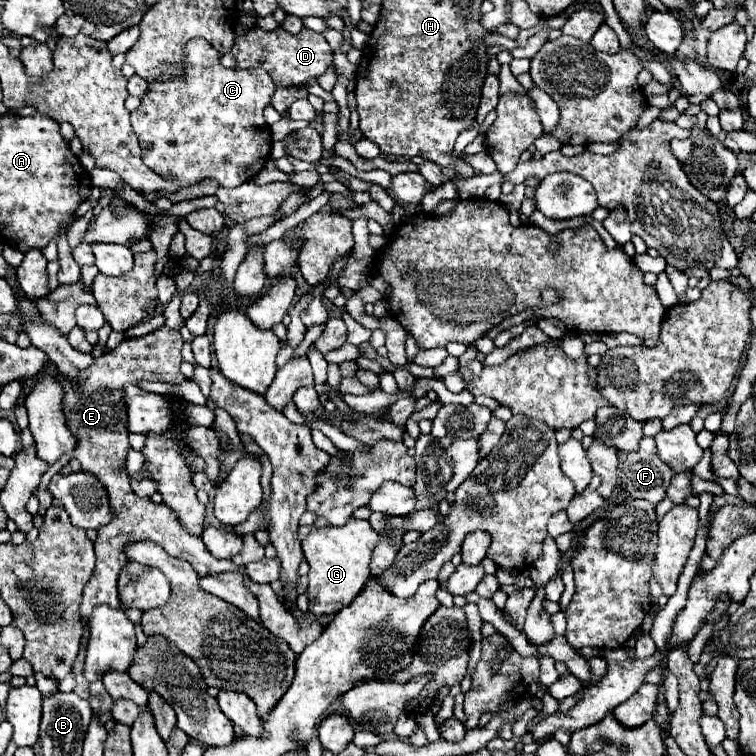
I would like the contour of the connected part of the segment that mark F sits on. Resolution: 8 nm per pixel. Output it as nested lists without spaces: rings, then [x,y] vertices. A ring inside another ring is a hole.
[[[644,436],[640,440],[640,450],[630,452],[620,466],[620,478],[626,492],[632,498],[644,498],[658,504],[666,498],[674,472],[658,458],[654,438]]]

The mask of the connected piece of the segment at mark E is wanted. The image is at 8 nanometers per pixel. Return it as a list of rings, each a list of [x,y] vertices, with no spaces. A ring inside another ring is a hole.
[[[166,326],[140,336],[140,338],[124,338],[112,354],[104,354],[104,370],[98,372],[98,384],[96,380],[88,382],[88,376],[82,376],[80,386],[72,386],[64,376],[60,382],[64,384],[64,414],[68,420],[68,428],[78,438],[76,458],[82,464],[84,472],[96,474],[104,488],[110,494],[114,520],[98,530],[98,538],[94,542],[96,550],[96,570],[92,574],[92,580],[84,588],[82,598],[82,622],[88,622],[90,610],[98,604],[108,604],[112,608],[120,606],[118,598],[118,574],[126,564],[124,558],[124,546],[128,542],[138,540],[152,540],[160,544],[168,554],[188,560],[198,576],[214,574],[214,572],[228,572],[228,570],[240,570],[242,566],[236,566],[232,560],[216,560],[204,546],[202,538],[190,536],[190,532],[180,524],[176,514],[166,504],[154,504],[150,498],[140,498],[130,490],[130,476],[124,470],[126,466],[126,452],[130,450],[128,444],[128,428],[126,428],[126,410],[124,410],[124,384],[136,384],[140,380],[148,382],[168,382],[168,384],[180,384],[184,382],[184,374],[180,372],[182,362],[182,336],[176,330],[170,330]]]

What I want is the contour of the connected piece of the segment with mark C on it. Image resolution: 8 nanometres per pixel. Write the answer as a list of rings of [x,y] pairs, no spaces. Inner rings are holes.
[[[202,38],[188,42],[184,54],[184,76],[150,82],[140,108],[132,112],[132,130],[140,140],[142,160],[156,174],[172,180],[180,188],[192,186],[202,178],[216,178],[220,186],[236,188],[252,180],[270,156],[270,126],[266,124],[262,110],[270,104],[276,86],[266,70],[224,68],[218,58],[220,54]]]

